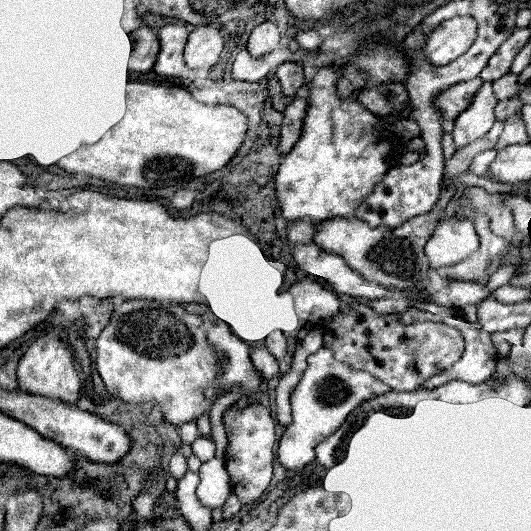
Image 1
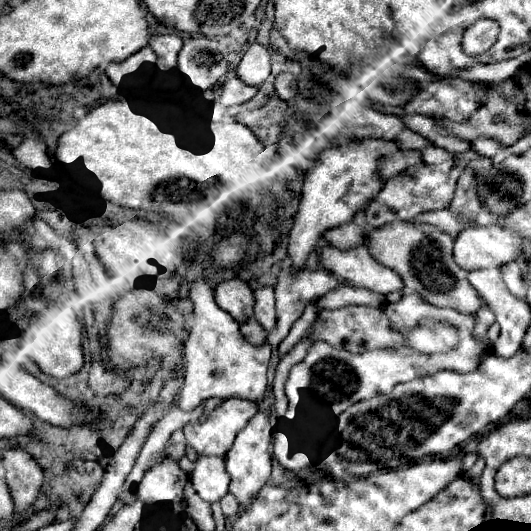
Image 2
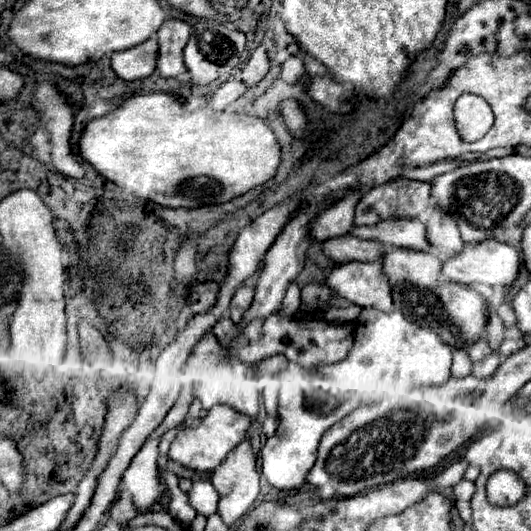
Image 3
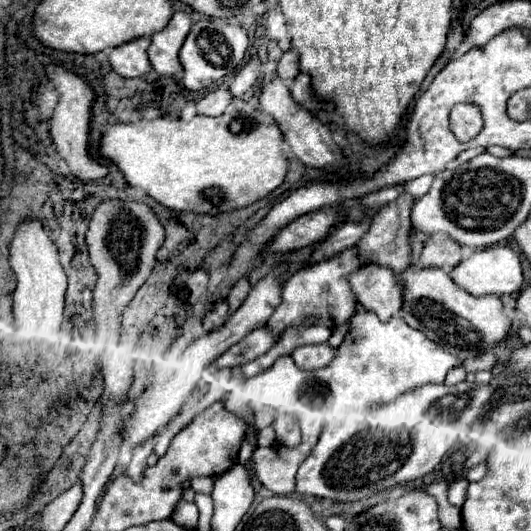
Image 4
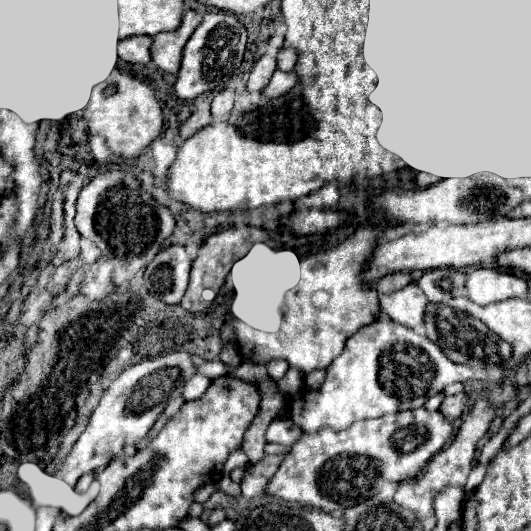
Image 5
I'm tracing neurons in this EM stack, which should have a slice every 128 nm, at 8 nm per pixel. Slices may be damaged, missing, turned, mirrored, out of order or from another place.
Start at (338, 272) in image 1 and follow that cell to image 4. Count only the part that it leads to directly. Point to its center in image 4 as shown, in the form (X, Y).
(377, 289)

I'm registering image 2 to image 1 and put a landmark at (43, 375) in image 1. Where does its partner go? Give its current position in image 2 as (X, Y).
(44, 360)

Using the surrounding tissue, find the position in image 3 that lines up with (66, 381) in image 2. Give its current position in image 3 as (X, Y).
(58, 391)

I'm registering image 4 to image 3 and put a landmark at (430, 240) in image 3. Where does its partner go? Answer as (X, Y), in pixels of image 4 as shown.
(430, 240)

